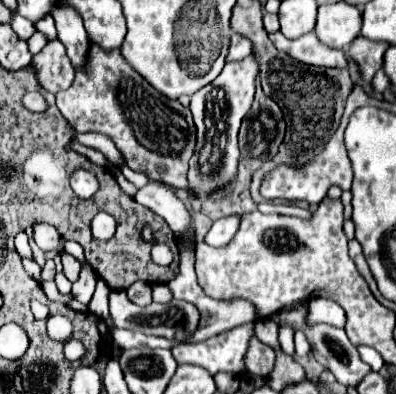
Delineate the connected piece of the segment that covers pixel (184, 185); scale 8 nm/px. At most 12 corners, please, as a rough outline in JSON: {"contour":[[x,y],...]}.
{"contour":[[91,44],[57,108],[131,170],[189,190],[191,112]]}

